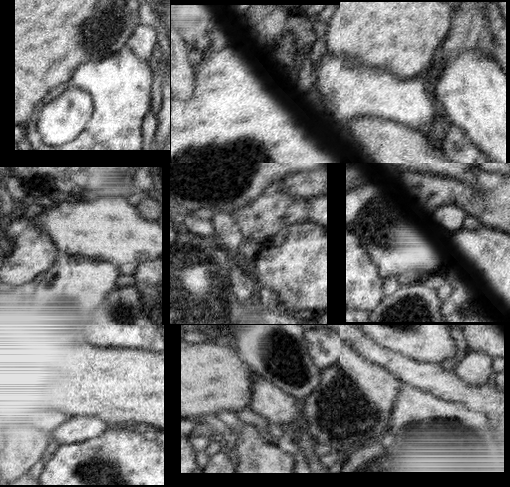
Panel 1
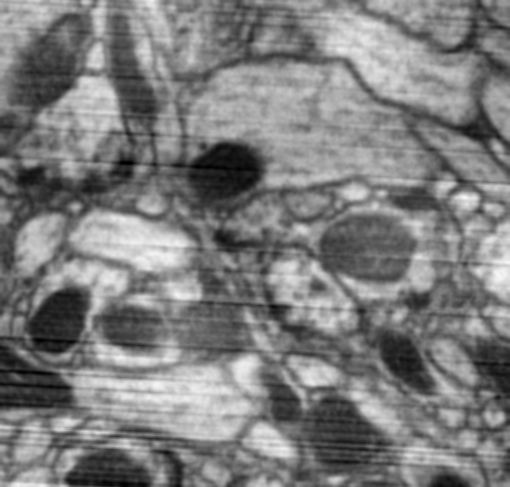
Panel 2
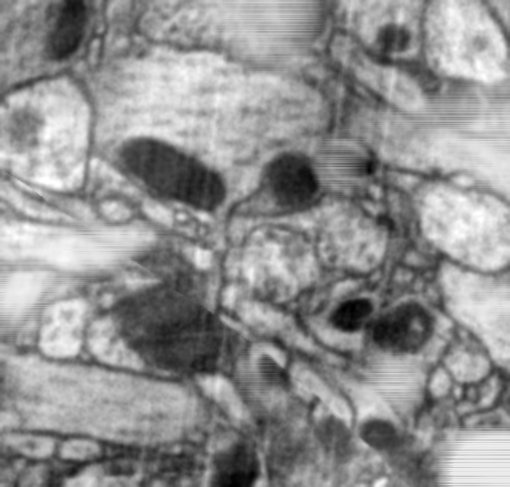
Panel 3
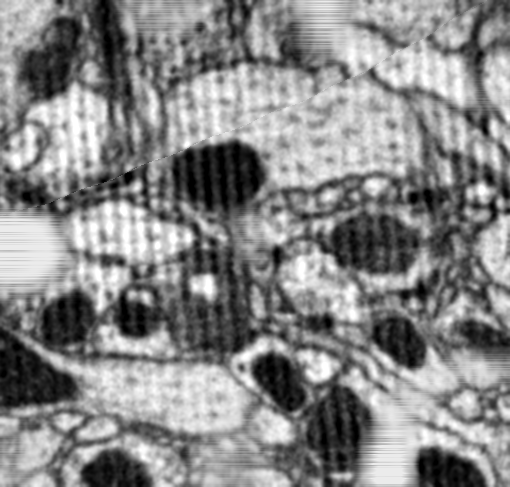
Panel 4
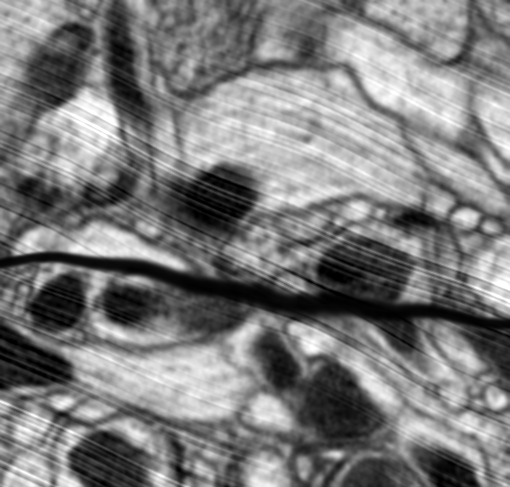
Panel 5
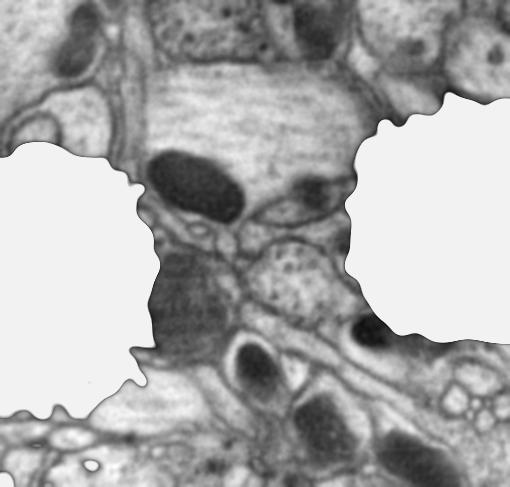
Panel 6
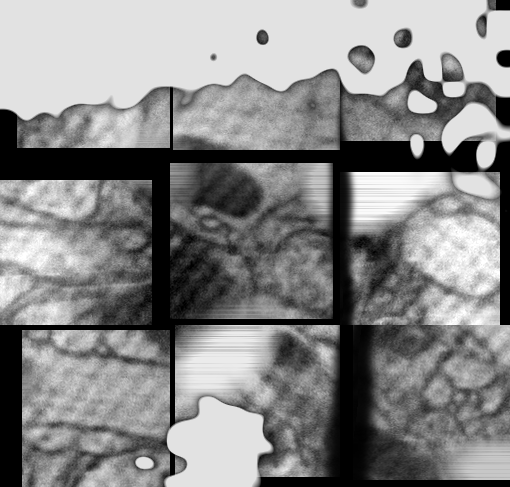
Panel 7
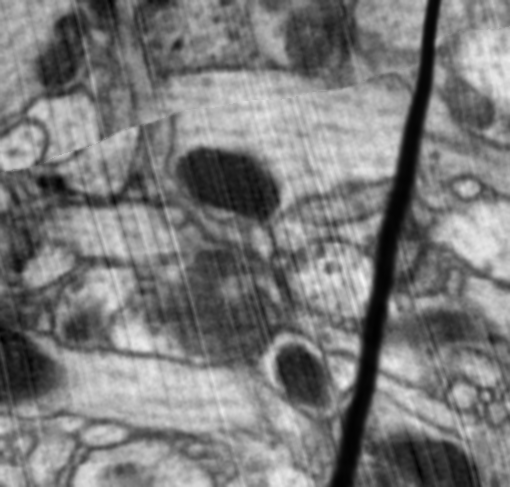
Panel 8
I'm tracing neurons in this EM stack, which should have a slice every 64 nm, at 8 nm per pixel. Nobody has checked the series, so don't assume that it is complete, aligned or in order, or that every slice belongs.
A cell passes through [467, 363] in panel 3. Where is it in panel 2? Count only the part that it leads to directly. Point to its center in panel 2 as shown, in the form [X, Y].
[452, 358]

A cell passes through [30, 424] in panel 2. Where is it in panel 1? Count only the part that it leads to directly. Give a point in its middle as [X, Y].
[24, 447]

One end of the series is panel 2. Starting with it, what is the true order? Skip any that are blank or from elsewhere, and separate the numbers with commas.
2, 5, 4, 1, 8, 6, 7, 3

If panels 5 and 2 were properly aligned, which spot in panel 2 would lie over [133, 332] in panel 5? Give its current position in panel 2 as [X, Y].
[132, 352]

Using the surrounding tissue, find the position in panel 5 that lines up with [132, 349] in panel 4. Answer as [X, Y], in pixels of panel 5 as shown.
[121, 334]

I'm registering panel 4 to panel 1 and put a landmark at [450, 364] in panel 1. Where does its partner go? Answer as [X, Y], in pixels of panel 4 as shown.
[443, 395]

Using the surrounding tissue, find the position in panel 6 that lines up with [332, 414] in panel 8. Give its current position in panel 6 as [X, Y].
[285, 413]

